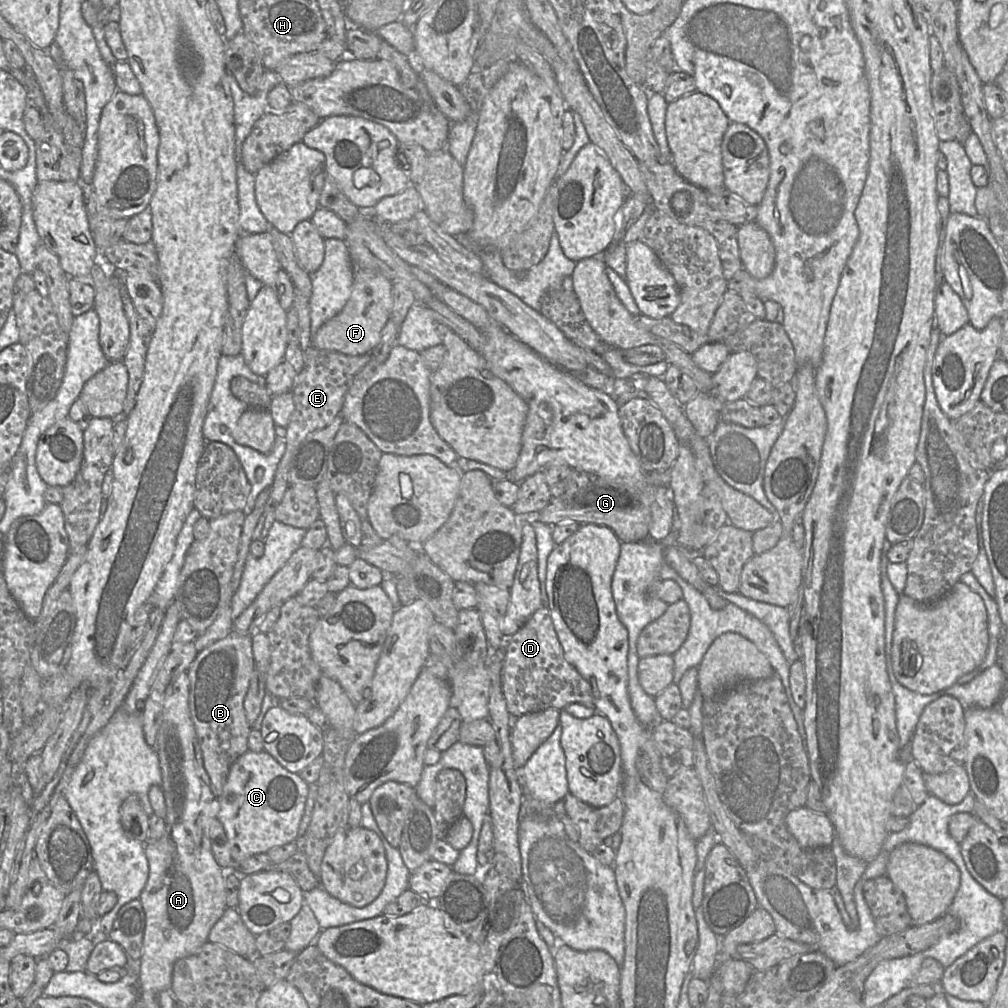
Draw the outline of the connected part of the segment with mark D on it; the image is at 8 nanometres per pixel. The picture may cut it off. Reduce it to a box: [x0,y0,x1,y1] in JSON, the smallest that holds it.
[502,606,594,717]

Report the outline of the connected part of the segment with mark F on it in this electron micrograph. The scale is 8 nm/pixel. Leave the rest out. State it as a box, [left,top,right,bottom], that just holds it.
[312,267,393,356]

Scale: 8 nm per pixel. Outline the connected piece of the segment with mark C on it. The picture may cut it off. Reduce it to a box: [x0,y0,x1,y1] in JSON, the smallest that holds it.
[217,751,309,863]

